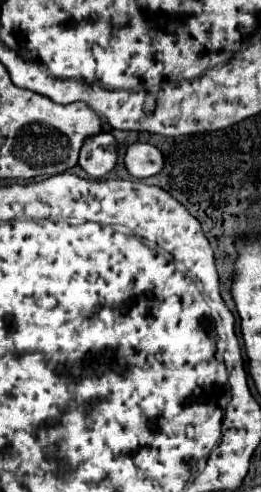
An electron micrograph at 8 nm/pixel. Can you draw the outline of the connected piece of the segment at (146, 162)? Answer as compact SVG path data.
M132 143L126 149L124 165L132 177L146 179L150 175L156 175L162 169L164 161L162 161L162 153L154 145Z

